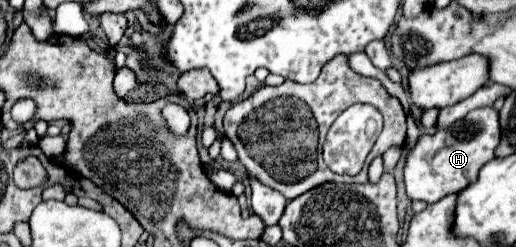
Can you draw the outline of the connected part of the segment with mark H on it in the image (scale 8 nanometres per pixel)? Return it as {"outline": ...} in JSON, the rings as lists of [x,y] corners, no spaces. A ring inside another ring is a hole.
{"outline":[[[482,106],[458,120],[458,130],[438,130],[434,136],[420,136],[416,148],[404,166],[404,184],[410,200],[424,200],[428,204],[438,202],[446,194],[460,192],[466,184],[472,184],[482,164],[494,158],[494,150],[500,144],[500,120],[494,106]]]}

